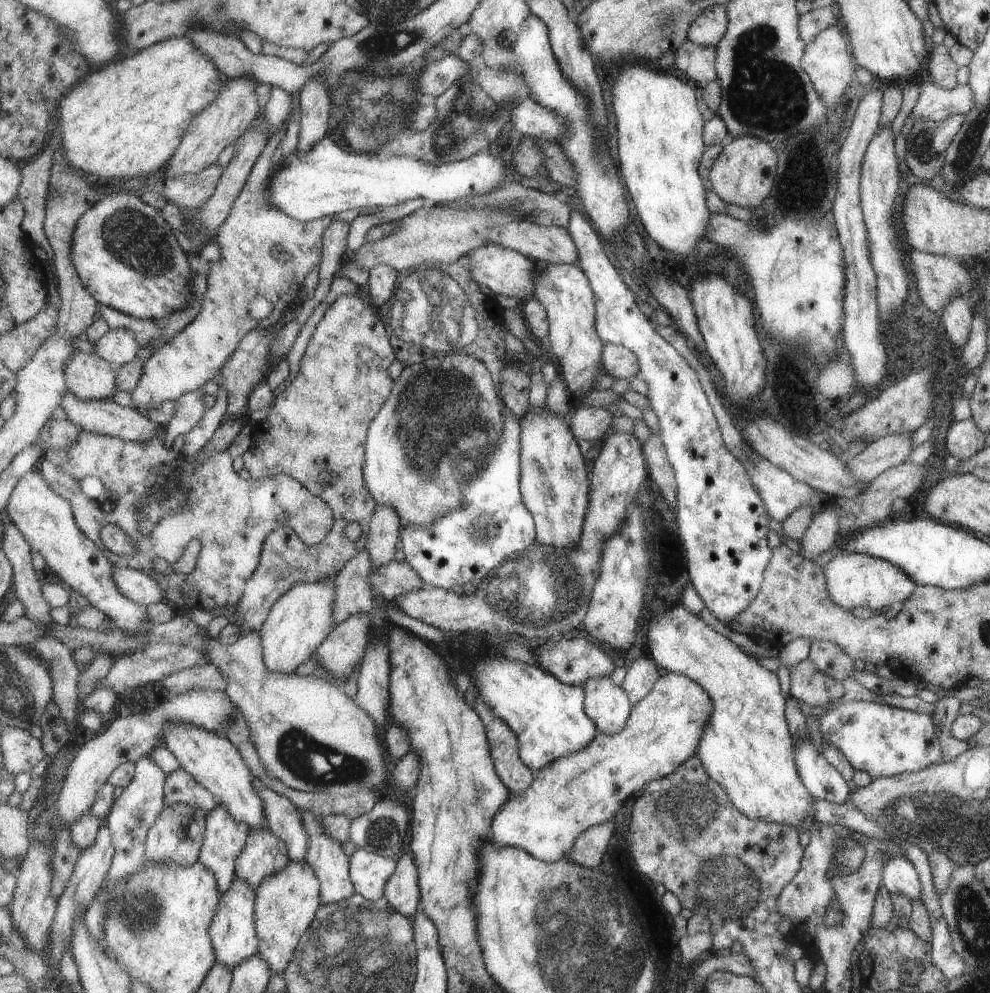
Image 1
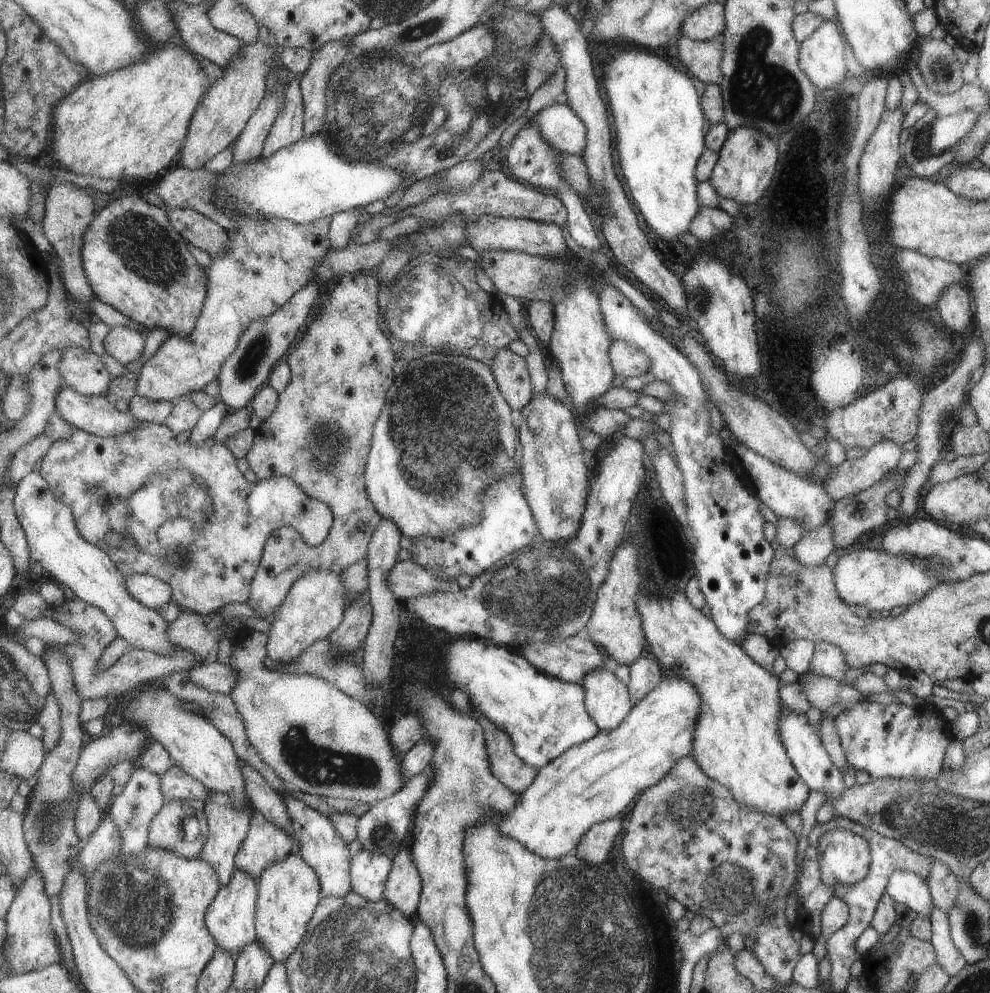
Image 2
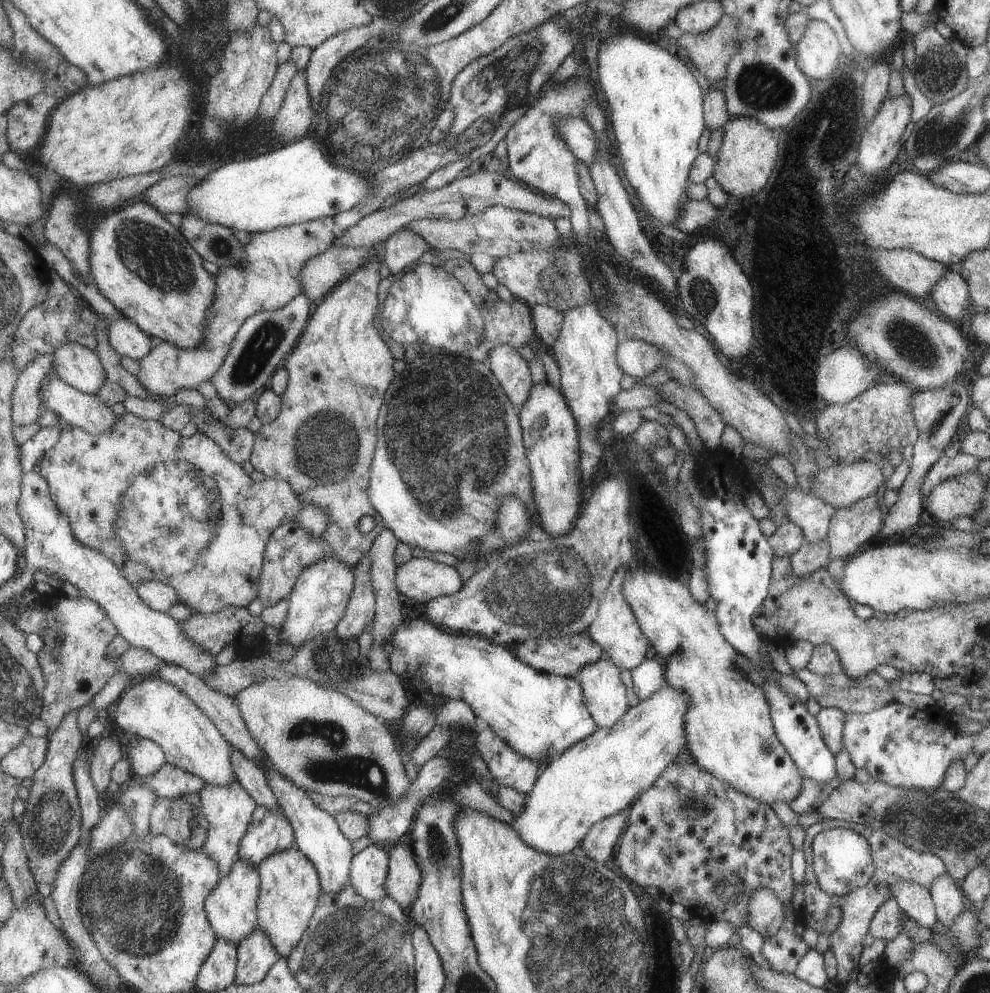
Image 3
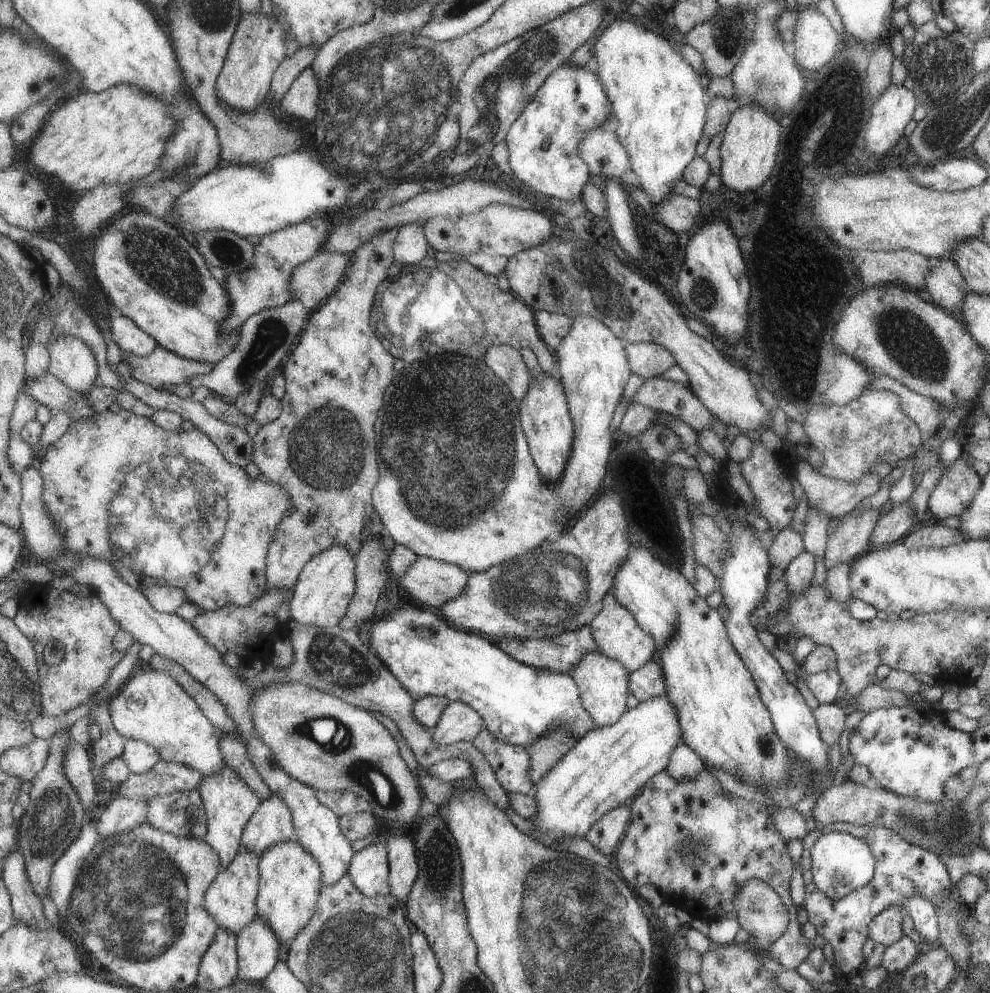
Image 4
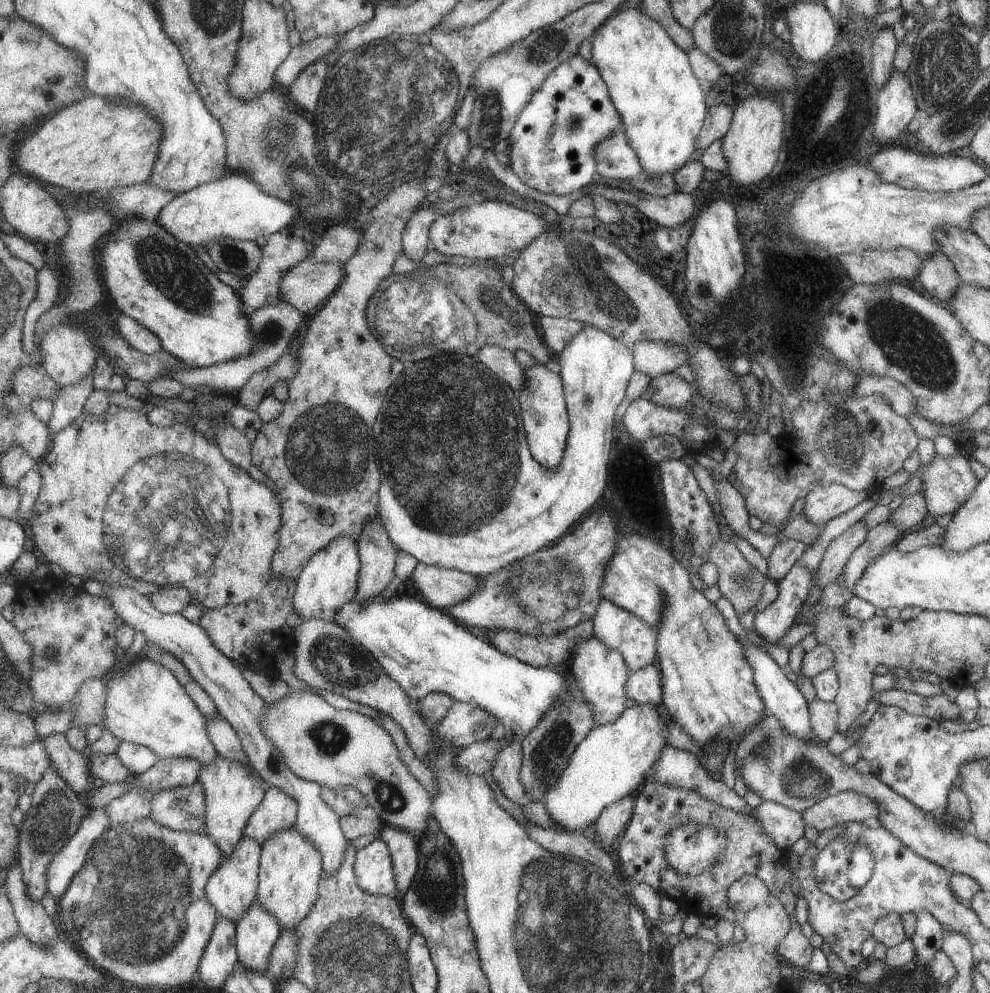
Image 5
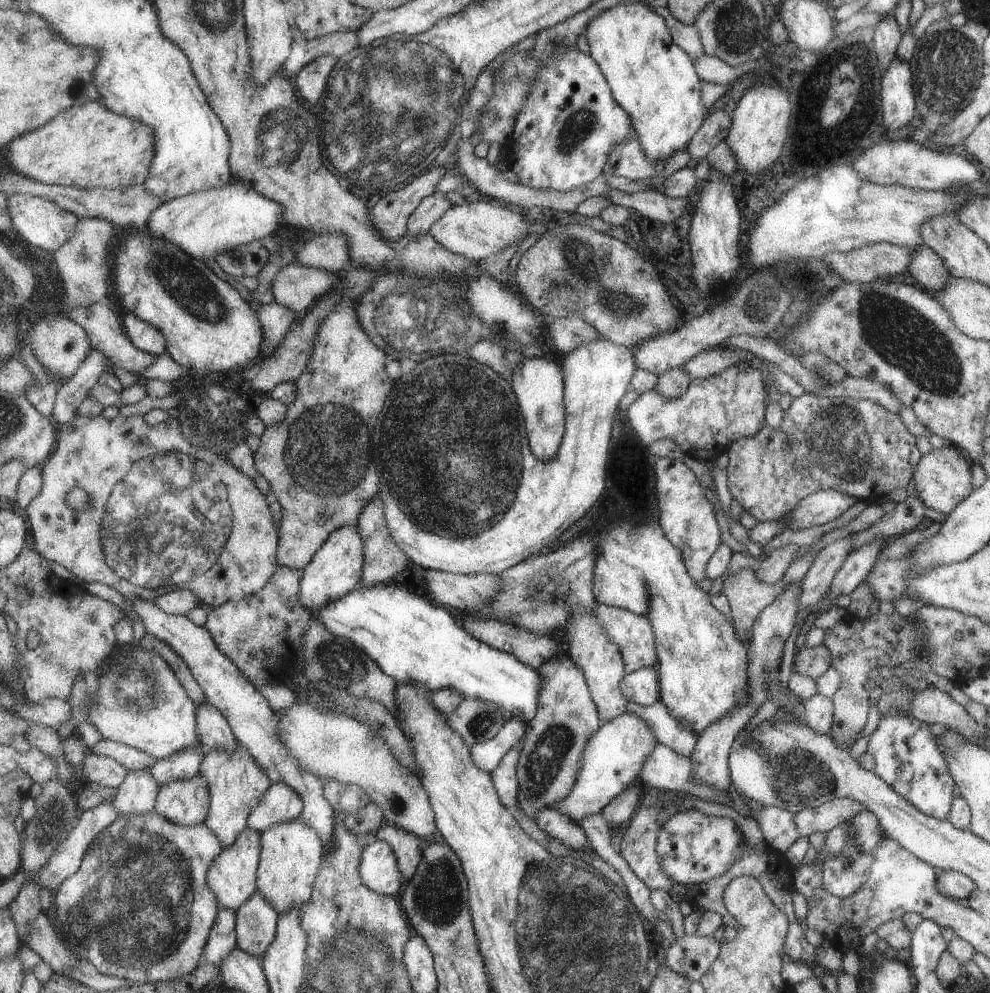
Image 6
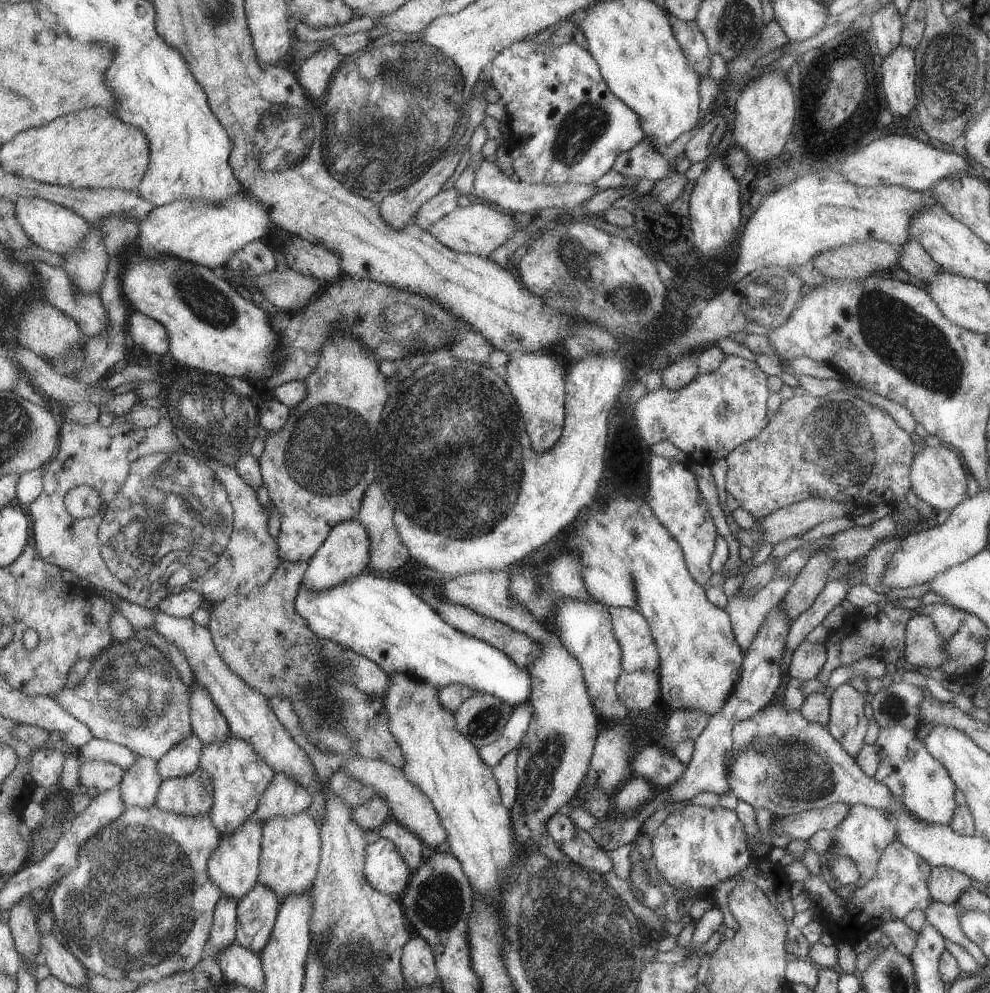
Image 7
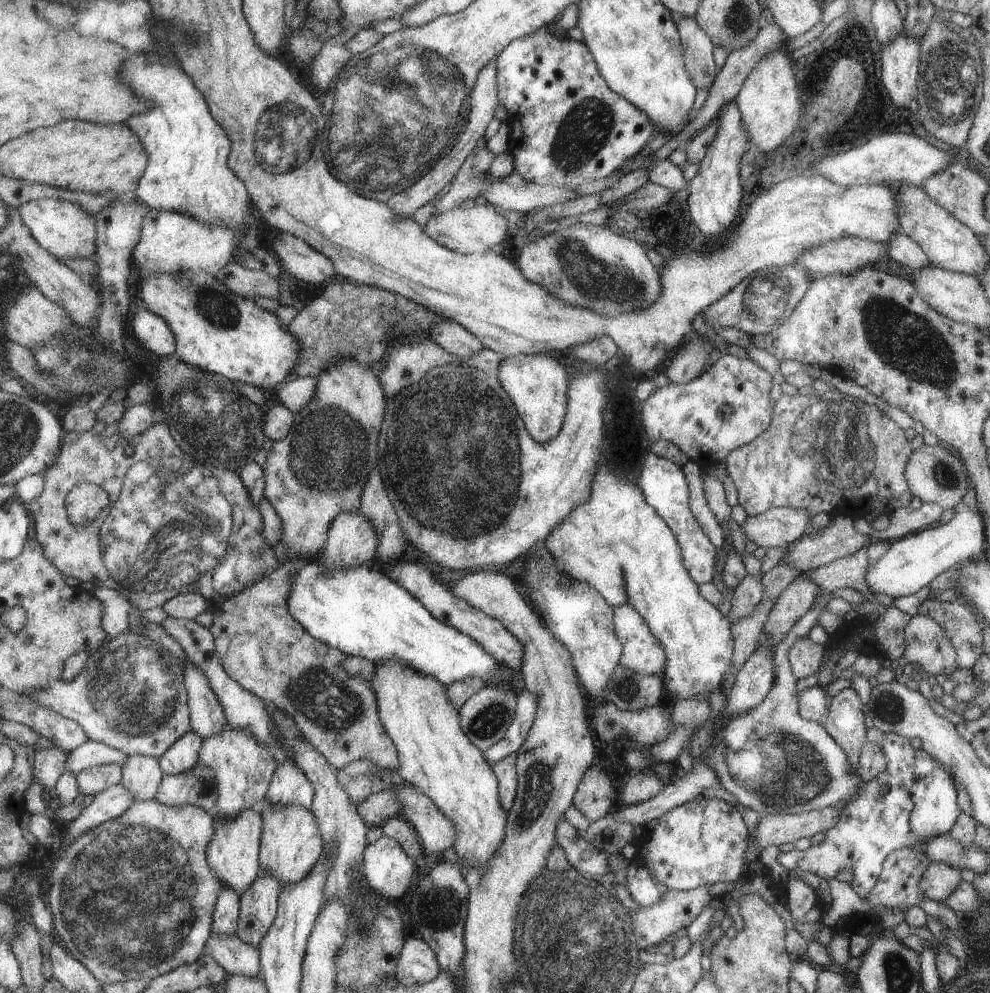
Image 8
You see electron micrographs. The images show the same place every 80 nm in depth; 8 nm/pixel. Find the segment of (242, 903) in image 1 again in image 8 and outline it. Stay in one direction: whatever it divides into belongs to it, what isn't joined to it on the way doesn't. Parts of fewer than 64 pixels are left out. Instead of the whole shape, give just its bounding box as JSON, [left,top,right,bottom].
[208,808,263,896]

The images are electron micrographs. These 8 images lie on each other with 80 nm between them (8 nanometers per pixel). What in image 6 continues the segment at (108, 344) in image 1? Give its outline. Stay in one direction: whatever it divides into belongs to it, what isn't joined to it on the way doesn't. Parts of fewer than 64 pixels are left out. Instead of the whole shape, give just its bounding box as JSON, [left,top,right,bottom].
[123,312,167,356]

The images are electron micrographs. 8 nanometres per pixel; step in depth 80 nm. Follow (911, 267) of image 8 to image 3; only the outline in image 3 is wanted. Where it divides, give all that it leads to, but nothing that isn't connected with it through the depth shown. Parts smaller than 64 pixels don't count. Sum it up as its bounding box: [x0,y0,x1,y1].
[929,267,971,321]

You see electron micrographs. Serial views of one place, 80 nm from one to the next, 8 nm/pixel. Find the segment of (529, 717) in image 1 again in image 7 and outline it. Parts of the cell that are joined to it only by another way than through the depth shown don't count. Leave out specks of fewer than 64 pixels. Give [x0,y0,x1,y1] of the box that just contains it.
[295,572,531,709]

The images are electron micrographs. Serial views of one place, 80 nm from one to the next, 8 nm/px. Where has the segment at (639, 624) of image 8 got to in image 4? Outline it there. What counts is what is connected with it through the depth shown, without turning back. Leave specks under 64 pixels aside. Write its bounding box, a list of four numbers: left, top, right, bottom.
[588,587,656,672]

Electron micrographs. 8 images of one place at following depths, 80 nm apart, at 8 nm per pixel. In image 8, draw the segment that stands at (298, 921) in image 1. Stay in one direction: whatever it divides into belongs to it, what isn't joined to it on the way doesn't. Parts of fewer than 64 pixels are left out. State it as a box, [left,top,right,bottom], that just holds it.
[258,800,325,886]

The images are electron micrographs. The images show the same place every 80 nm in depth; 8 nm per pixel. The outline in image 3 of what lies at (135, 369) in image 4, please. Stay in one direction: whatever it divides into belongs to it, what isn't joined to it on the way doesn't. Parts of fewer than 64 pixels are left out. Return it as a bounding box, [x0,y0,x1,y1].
[138,217,337,397]

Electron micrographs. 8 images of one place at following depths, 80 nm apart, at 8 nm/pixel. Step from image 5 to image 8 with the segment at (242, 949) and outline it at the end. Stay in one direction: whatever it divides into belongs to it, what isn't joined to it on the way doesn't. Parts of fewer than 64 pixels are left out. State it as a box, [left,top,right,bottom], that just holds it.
[239,871,284,947]

